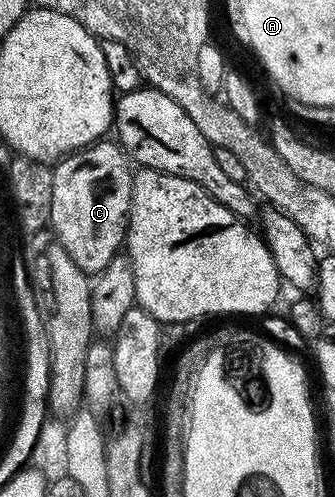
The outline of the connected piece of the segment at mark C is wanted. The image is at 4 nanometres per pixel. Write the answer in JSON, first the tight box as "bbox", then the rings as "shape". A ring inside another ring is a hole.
{"bbox":[49,141,133,277],"shape":[[[100,141],[82,147],[80,151],[73,151],[64,155],[58,163],[54,164],[51,176],[53,177],[53,201],[51,202],[51,217],[49,227],[55,230],[54,242],[60,243],[73,257],[73,261],[88,277],[94,277],[113,261],[113,257],[120,254],[125,240],[129,234],[127,218],[133,215],[132,210],[132,184],[133,170],[129,156],[118,142]]]}

